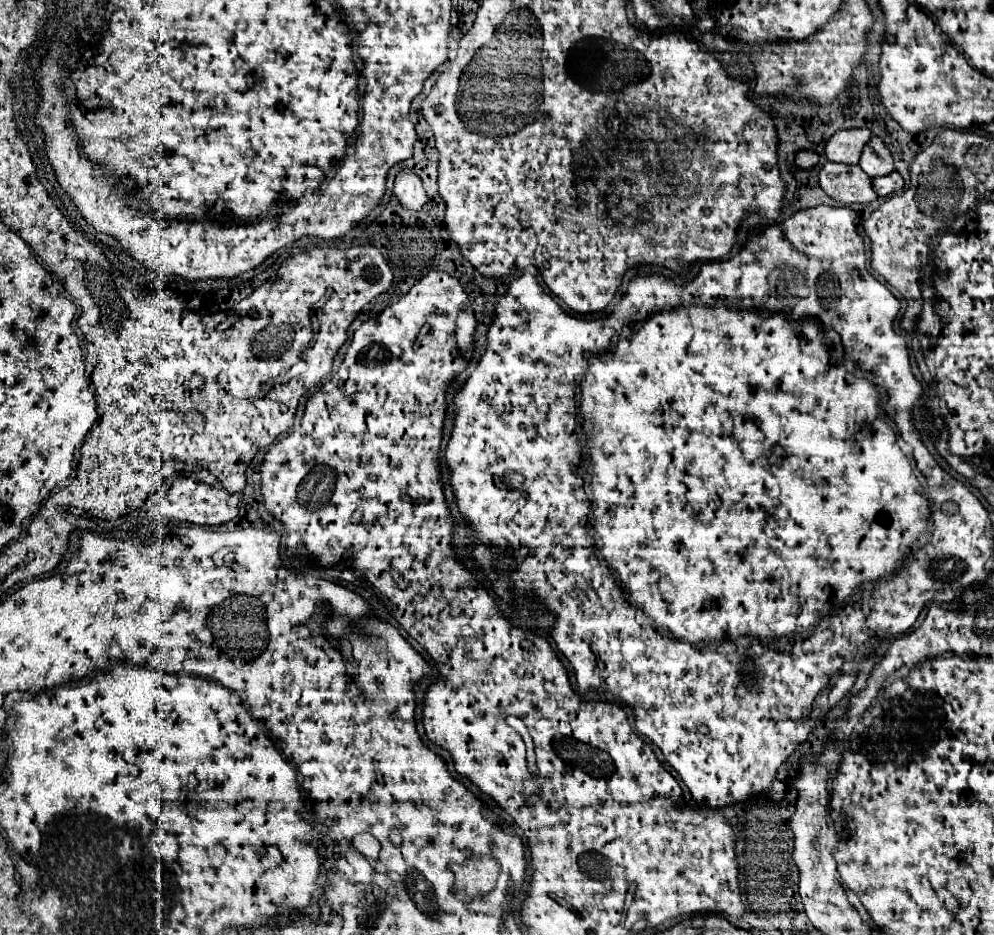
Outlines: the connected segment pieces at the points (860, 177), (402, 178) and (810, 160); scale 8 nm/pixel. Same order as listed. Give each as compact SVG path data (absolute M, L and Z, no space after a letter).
M827 161L819 171L819 185L833 201L845 205L871 203L877 199L871 177L867 177L859 165Z
M405 171L405 173L397 175L395 187L393 187L393 195L409 211L421 211L423 205L427 203L427 195L425 195L423 183L411 171Z
M799 151L795 155L795 163L801 167L801 169L813 169L817 163L819 163L819 155L815 151Z

